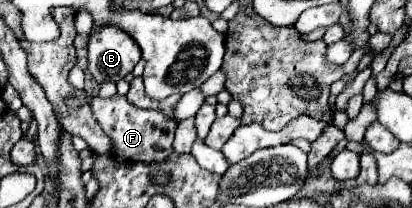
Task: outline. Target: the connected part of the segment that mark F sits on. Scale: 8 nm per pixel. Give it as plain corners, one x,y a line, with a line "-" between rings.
118,93
108,99
92,97
90,105
102,131
112,139
112,155
116,159
130,161
130,163
140,161
144,165
160,165
174,153
172,141
174,141
174,131
178,125
174,119
154,109
138,109
136,105
128,103
128,99

